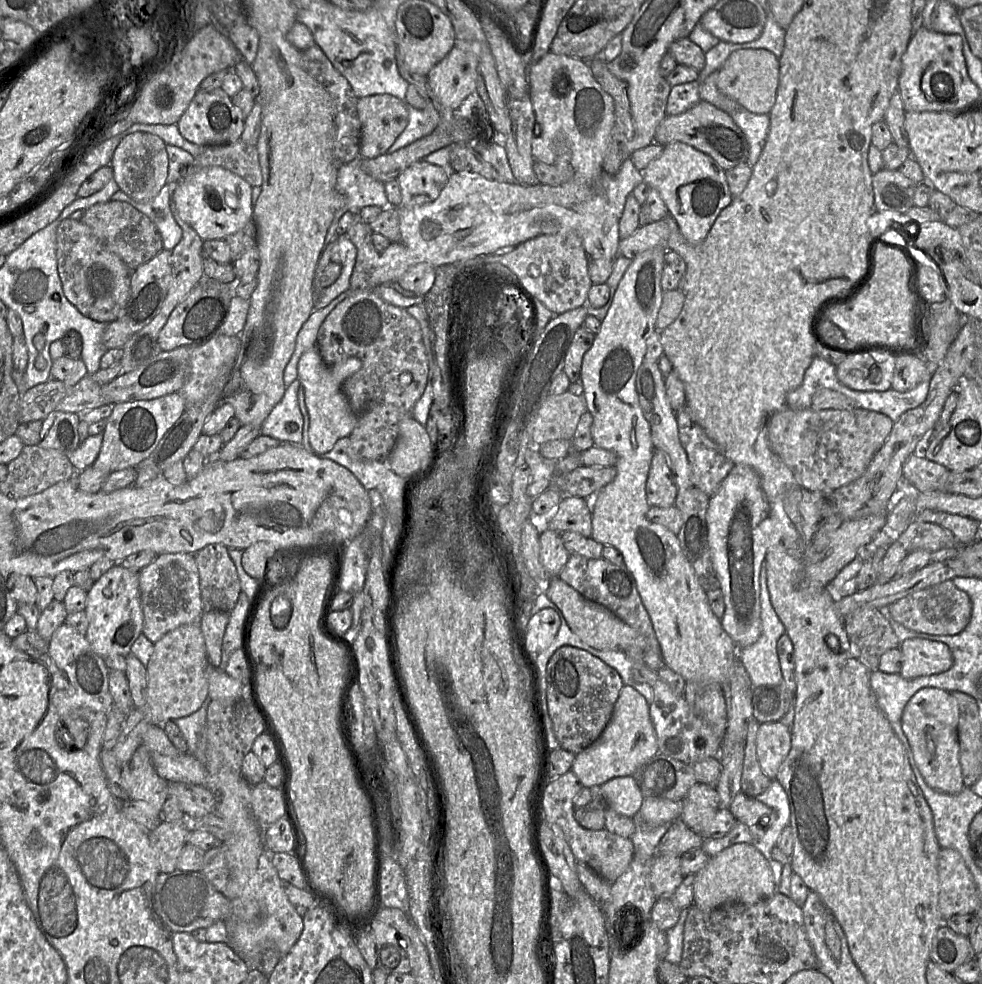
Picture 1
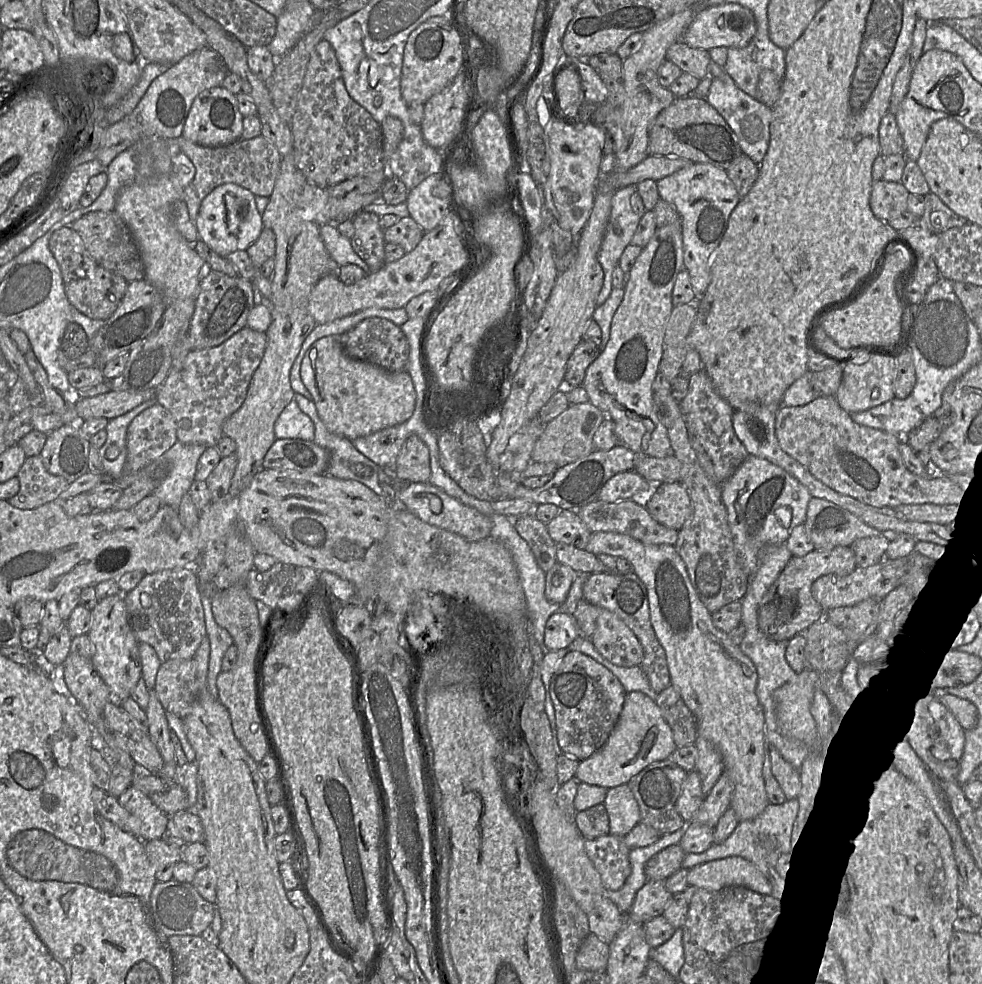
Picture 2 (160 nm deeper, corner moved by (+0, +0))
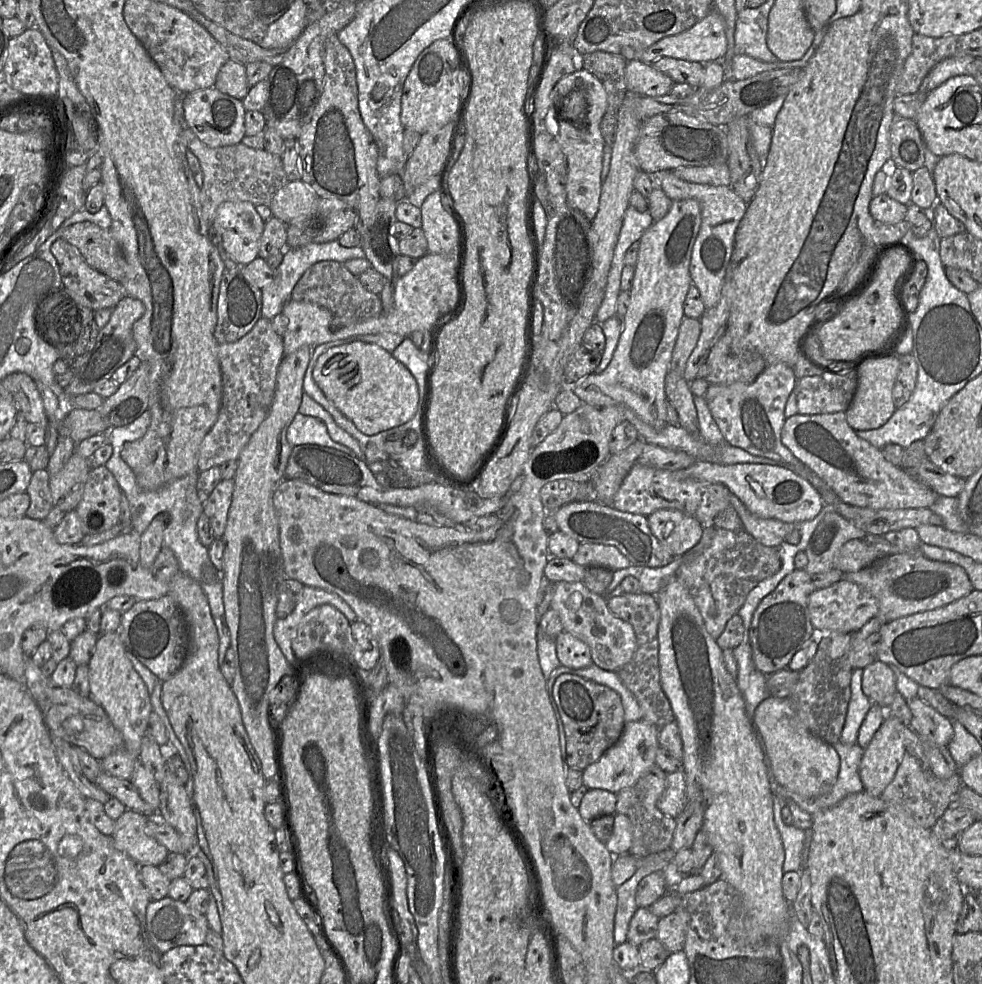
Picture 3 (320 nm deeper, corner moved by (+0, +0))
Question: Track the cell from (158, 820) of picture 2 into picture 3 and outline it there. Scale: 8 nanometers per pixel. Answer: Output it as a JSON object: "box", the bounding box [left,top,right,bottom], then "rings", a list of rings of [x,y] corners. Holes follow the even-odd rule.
{"box":[111,809,169,866],"rings":[[[126,809],[116,820],[115,830],[111,837],[115,848],[127,854],[139,866],[159,866],[169,851],[146,834],[147,822],[147,816]]]}

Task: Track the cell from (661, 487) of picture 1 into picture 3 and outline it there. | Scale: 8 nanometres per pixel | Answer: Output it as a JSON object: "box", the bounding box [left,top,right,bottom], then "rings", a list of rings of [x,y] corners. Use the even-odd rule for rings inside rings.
{"box":[647,509,703,558],"rings":[[[660,509],[647,520],[652,534],[673,558],[685,555],[698,544],[703,534],[699,521],[679,510]]]}

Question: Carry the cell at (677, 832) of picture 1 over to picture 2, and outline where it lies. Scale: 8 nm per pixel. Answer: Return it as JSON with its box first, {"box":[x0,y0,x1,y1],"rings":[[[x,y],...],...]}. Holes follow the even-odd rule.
{"box":[645,844,685,881],"rings":[[[679,844],[668,846],[658,852],[645,865],[647,881],[666,881],[681,868],[685,856]]]}

